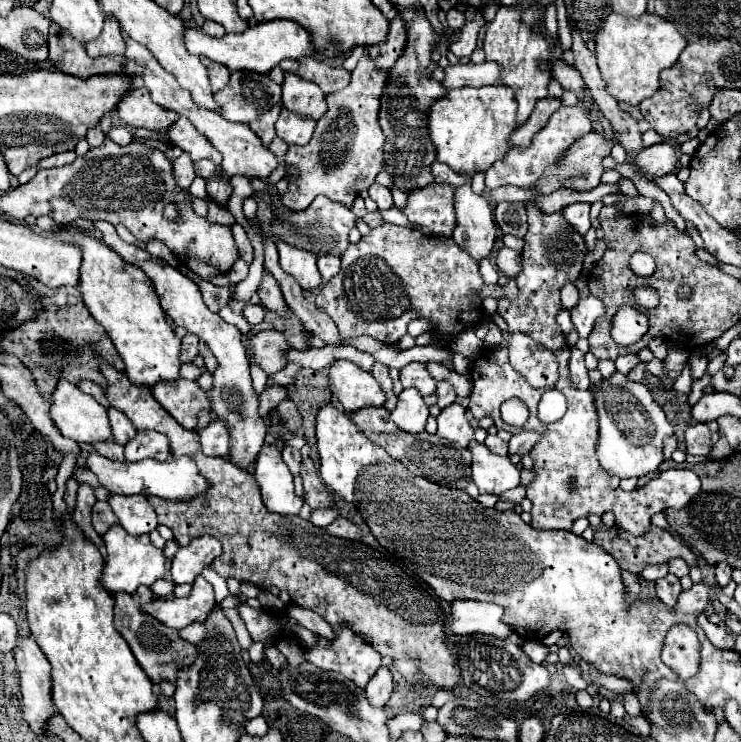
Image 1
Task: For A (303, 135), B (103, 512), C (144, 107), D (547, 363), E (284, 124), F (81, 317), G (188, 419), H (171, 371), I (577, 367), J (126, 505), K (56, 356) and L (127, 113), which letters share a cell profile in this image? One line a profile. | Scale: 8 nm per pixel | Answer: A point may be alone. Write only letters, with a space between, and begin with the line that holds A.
A E
B
C L
D
F K
G
H
I
J

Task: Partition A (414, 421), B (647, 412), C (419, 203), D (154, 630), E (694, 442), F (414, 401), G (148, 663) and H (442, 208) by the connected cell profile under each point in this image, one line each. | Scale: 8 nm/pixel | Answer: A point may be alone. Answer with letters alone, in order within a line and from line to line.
A F
B
C H
D G
E

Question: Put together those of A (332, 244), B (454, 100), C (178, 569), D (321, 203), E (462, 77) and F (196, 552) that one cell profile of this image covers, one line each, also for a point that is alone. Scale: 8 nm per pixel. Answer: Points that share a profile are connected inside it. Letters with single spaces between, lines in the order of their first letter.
A D
B
C F
E

